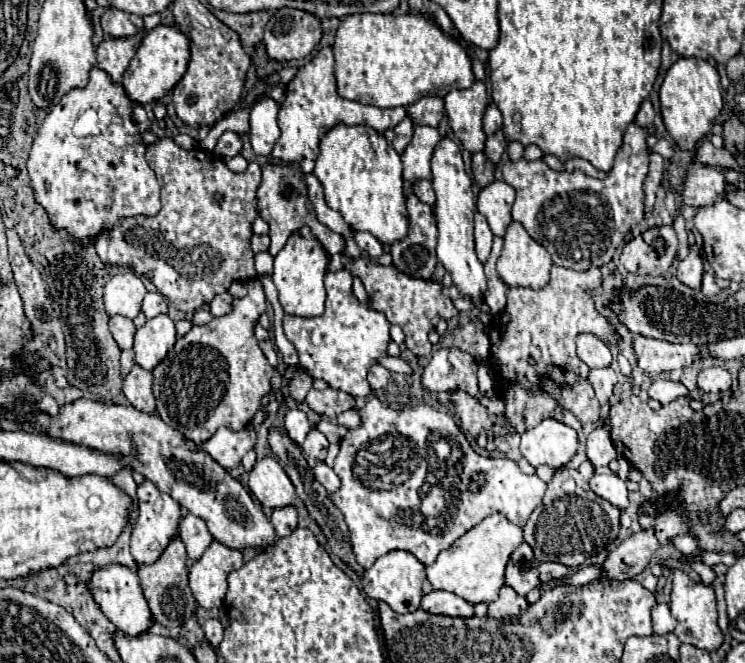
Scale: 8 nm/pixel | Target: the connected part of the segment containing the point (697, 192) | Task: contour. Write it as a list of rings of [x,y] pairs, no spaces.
[[[689,164],[687,182],[683,186],[683,202],[687,206],[709,206],[725,198],[727,180],[721,172],[703,164]]]

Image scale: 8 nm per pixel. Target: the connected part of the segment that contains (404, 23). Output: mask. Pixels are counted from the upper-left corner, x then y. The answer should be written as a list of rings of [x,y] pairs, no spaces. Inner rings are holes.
[[[351,14],[345,16],[337,28],[333,42],[335,56],[335,80],[337,92],[345,100],[355,100],[361,104],[371,104],[379,108],[409,106],[421,96],[437,94],[445,96],[453,88],[469,88],[475,82],[471,60],[465,50],[453,42],[445,32],[423,16],[395,16],[395,14]]]

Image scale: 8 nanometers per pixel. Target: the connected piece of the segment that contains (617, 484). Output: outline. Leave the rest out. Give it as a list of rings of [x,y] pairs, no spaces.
[[[595,472],[595,476],[591,478],[591,488],[597,496],[609,500],[613,506],[617,506],[619,510],[625,510],[629,506],[629,498],[627,498],[627,484],[625,480],[621,480],[617,474],[609,472]]]

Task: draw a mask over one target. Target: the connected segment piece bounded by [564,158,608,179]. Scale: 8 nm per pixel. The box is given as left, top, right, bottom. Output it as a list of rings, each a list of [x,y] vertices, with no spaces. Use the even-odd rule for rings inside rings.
[[[572,158],[564,162],[564,168],[568,172],[580,170],[591,177],[599,179],[604,179],[608,174],[607,172],[597,170],[588,161],[579,158]]]

